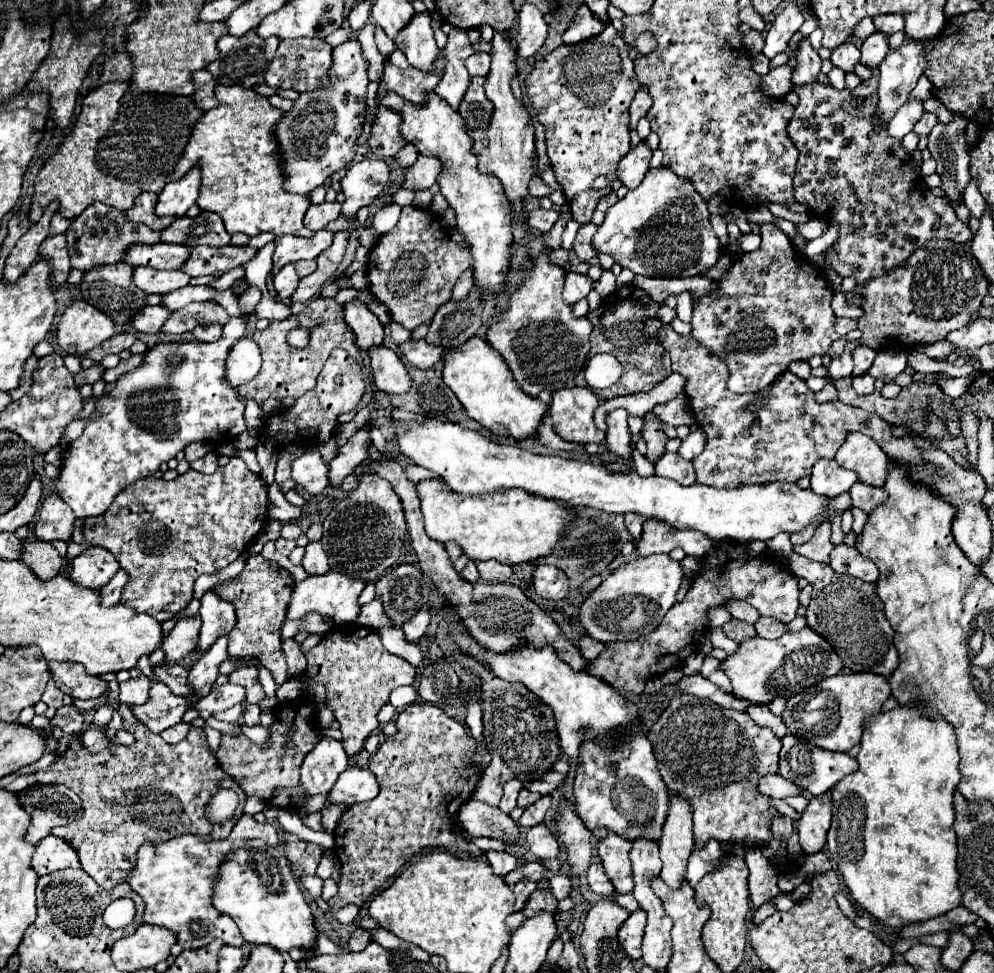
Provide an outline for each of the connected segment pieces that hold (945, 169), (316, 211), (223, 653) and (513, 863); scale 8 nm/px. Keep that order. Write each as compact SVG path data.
M954 113L950 123L938 123L928 135L928 151L936 159L936 173L942 177L942 191L952 207L962 197L964 187L970 181L970 155L966 149L964 129L968 119Z
M334 201L334 203L320 203L320 205L312 205L306 211L304 221L306 221L306 227L310 227L312 231L318 231L318 229L324 229L338 215L340 215L340 203L338 201Z
M222 635L208 651L202 653L198 663L190 669L188 685L194 689L198 697L204 697L212 689L212 685L220 675L218 667L226 657L228 657L228 635Z
M488 851L486 857L488 857L488 863L490 863L492 871L498 873L500 877L508 875L512 869L516 869L519 866L516 859L508 851L500 851L500 853L498 851Z

